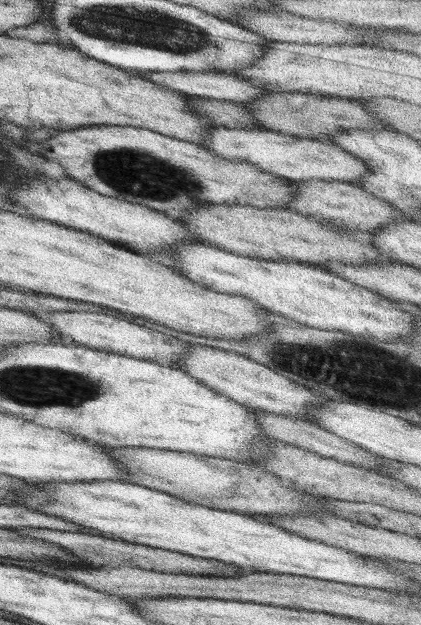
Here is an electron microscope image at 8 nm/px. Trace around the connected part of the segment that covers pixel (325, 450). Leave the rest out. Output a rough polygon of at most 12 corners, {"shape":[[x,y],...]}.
{"shape":[[255,409],[265,434],[370,470],[387,458],[311,421]]}

